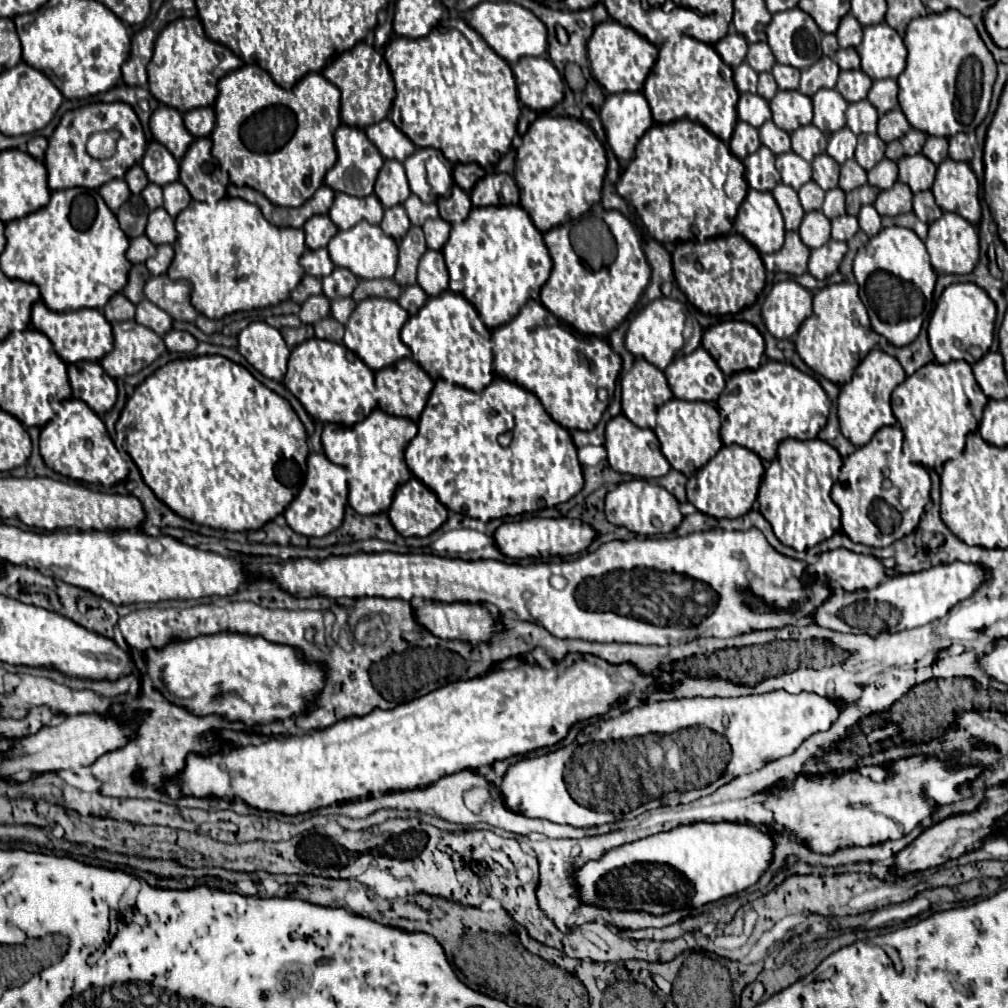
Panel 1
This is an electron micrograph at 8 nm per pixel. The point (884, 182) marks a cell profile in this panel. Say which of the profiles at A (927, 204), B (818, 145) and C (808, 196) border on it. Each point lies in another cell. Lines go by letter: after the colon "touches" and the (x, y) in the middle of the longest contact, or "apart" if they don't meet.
A: apart
B: apart
C: apart

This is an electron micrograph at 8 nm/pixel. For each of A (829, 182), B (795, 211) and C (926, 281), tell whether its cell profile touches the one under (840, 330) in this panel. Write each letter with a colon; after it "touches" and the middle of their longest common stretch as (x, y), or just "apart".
A: apart
B: apart
C: touches (865, 307)

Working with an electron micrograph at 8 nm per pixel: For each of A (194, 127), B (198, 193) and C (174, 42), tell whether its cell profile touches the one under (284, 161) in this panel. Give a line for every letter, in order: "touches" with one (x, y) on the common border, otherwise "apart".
A: touches (214, 122)
B: touches (218, 160)
C: touches (221, 79)

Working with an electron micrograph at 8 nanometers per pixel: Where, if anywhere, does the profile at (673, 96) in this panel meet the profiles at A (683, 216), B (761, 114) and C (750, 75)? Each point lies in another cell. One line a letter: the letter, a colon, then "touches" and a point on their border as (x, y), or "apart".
A: touches (695, 121)
B: touches (736, 107)
C: touches (734, 82)

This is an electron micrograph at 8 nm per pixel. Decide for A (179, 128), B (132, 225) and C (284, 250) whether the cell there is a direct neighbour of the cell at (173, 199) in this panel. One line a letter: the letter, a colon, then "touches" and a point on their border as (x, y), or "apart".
A: apart
B: apart
C: touches (183, 209)

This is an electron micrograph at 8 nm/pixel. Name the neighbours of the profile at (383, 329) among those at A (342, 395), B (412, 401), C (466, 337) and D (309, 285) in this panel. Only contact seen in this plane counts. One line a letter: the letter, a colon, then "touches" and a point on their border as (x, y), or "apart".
A: touches (358, 357)
B: touches (394, 363)
C: touches (402, 339)
D: apart

